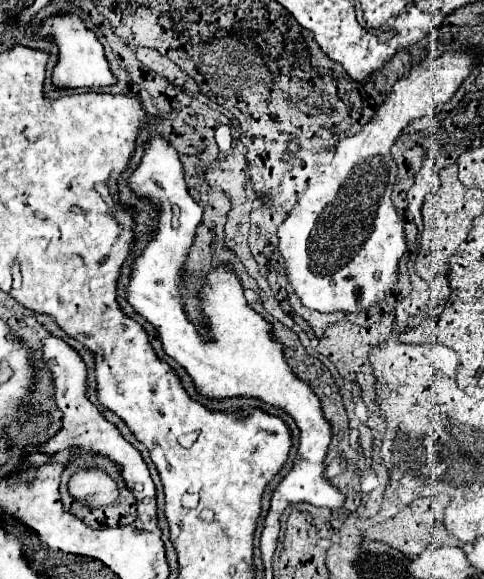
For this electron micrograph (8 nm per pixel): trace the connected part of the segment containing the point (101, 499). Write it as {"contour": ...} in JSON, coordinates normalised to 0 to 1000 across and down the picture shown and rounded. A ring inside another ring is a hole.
{"contour":[[[163,808],[147,819],[143,826],[143,853],[167,867],[167,870],[180,870],[188,864],[188,877],[217,877],[217,874],[229,874],[242,867],[246,860],[246,839],[242,832],[213,812],[213,808]]]}

